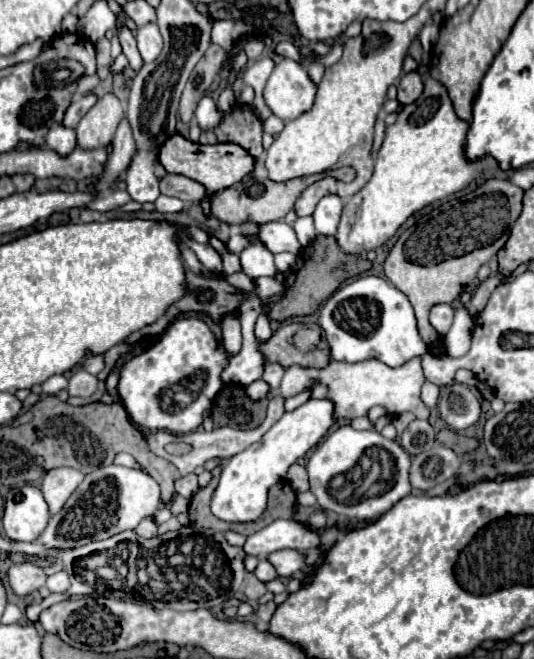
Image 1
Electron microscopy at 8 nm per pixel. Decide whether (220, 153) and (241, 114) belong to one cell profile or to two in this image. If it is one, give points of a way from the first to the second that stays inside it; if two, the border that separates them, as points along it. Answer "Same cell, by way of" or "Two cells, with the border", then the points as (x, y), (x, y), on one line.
Two cells, with the border (199, 142), (210, 145), (225, 142), (236, 143), (236, 145), (241, 145), (248, 153), (251, 153), (257, 160)

